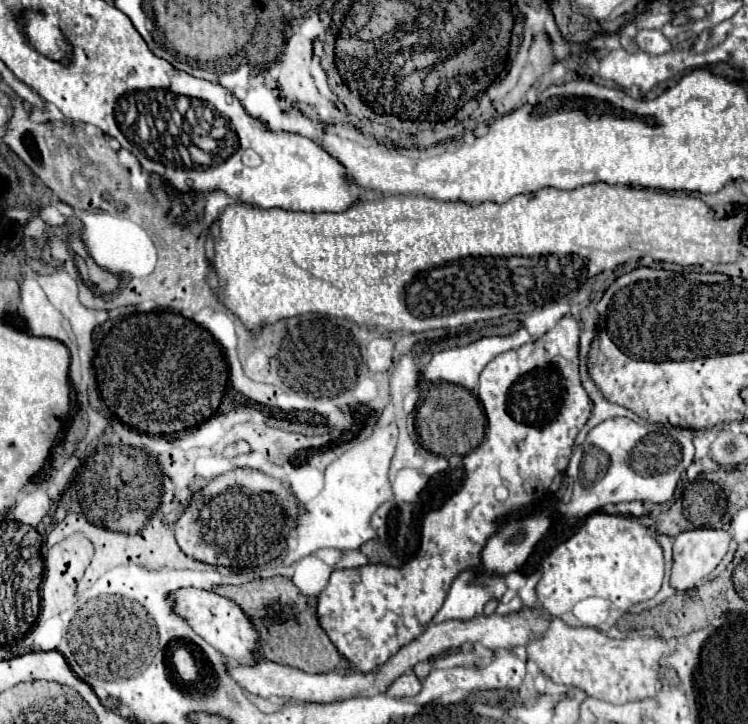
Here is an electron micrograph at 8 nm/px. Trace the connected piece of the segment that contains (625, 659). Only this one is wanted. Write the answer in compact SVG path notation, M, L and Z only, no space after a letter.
M553 618L547 632L541 640L533 640L527 644L527 656L531 662L535 662L553 682L575 686L583 690L587 696L605 700L611 704L627 704L637 700L653 700L663 686L659 678L659 660L663 656L671 656L675 648L663 640L663 638L651 638L651 636L635 636L635 638L609 638L607 634L595 630L595 628L571 628L563 620Z

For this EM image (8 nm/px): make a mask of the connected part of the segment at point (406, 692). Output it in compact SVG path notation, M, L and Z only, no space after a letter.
M409 672L393 680L393 684L387 688L385 694L393 698L401 698L401 696L415 696L419 694L419 690L421 690L421 680L413 672Z

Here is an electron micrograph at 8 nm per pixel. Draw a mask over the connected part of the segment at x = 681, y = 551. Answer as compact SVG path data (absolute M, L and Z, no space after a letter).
M695 528L695 530L681 532L673 544L675 564L673 564L673 574L671 574L671 586L677 590L695 588L725 558L729 550L729 542L731 542L731 534L721 528Z

